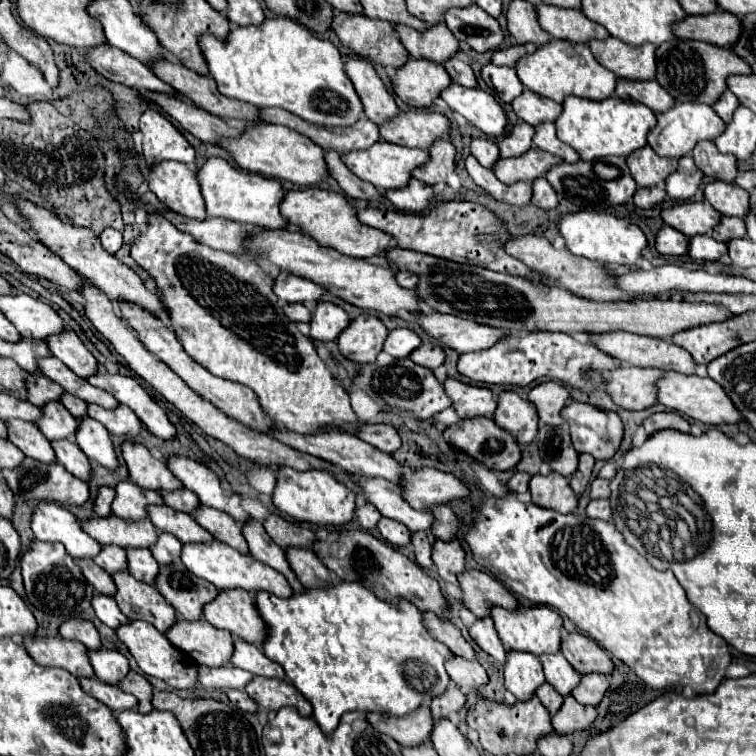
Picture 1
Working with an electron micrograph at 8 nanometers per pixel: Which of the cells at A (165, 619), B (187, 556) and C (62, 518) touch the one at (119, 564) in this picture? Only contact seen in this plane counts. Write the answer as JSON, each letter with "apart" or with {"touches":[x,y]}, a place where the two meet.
{"A":{"touches":[118,570]},"B":"apart","C":{"touches":[98,552]}}

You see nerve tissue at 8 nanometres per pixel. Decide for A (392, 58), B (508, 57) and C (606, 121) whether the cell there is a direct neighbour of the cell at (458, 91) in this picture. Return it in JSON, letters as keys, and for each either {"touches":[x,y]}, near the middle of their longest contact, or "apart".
{"A":"apart","B":"apart","C":"apart"}

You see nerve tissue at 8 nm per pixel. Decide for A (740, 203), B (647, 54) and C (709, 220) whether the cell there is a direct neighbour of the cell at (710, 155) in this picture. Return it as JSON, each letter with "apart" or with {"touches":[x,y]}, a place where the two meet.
{"A":{"touches":[724,180]},"B":"apart","C":"apart"}

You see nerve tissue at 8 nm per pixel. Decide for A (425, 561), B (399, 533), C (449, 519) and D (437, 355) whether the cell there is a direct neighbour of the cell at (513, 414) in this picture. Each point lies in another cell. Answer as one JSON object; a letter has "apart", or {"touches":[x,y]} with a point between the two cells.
{"A":"apart","B":"apart","C":"apart","D":"apart"}

